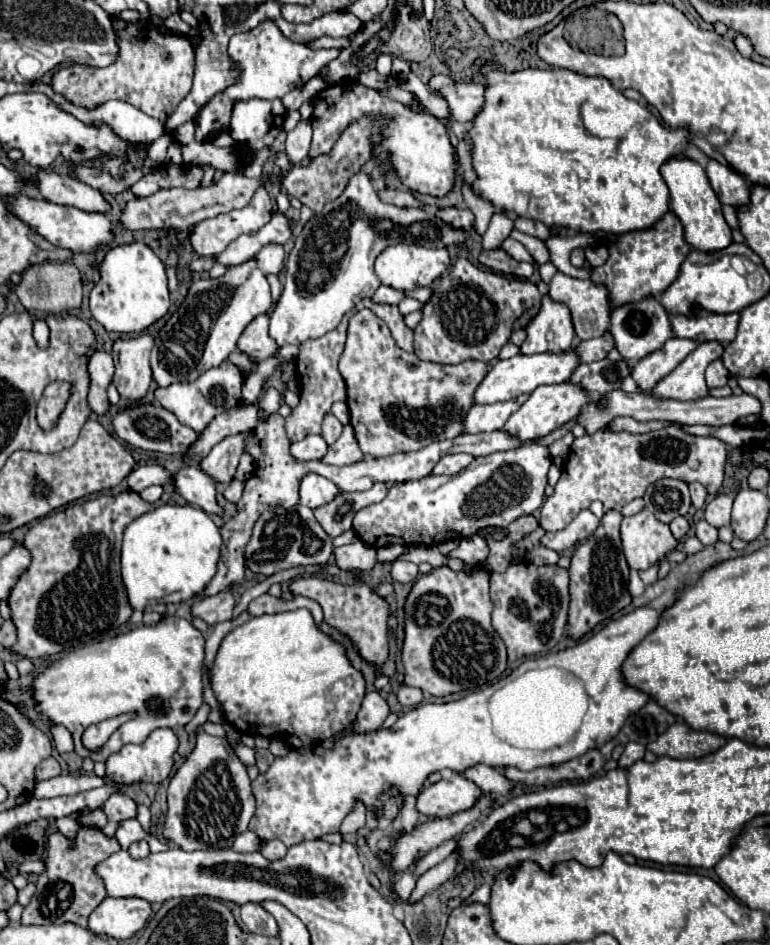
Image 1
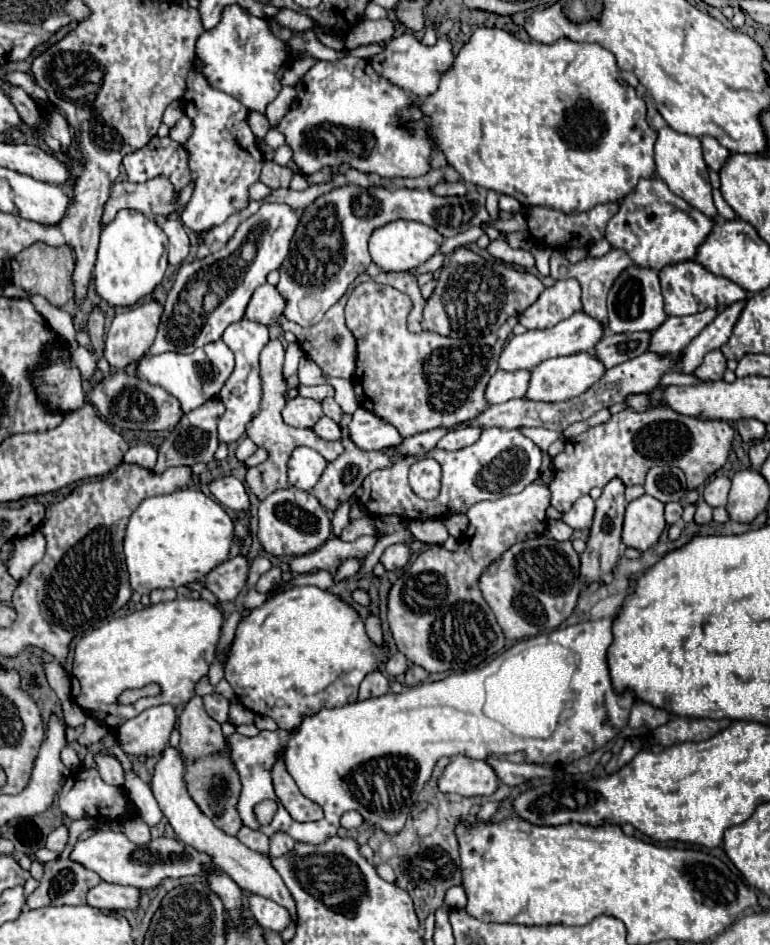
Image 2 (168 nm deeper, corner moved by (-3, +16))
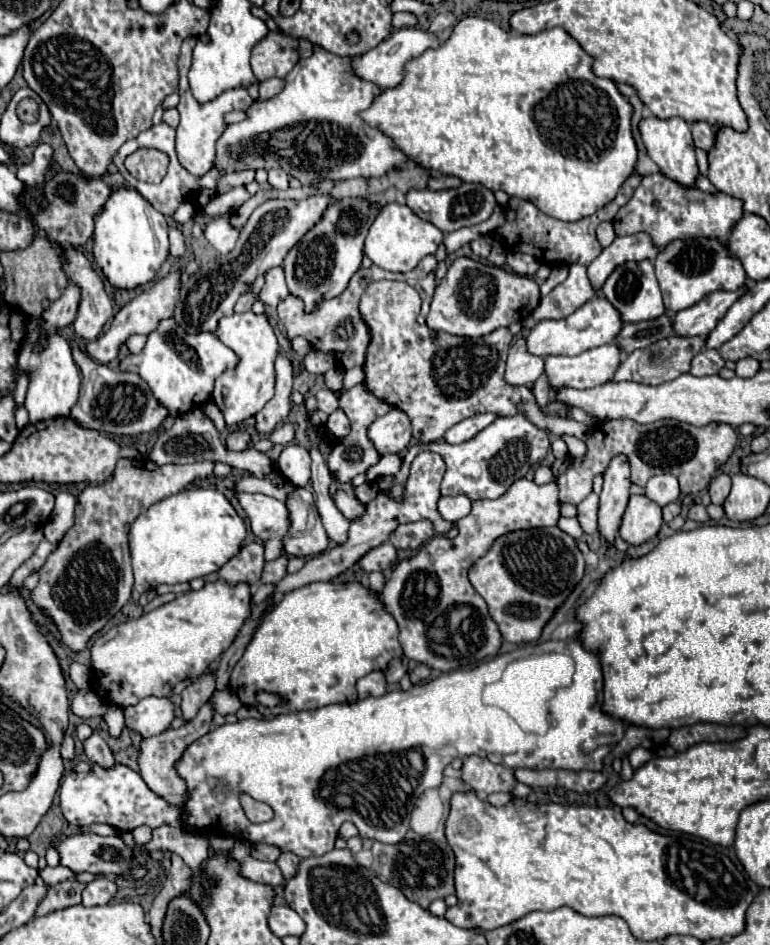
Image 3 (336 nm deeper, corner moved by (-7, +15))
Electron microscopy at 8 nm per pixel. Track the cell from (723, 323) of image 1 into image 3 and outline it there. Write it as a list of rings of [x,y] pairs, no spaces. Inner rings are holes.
[[[695,237],[695,239],[675,239],[665,245],[655,259],[655,275],[663,293],[663,303],[669,311],[677,313],[701,301],[701,297],[725,289],[735,291],[745,285],[745,269],[737,257],[731,257],[727,245],[719,239]]]

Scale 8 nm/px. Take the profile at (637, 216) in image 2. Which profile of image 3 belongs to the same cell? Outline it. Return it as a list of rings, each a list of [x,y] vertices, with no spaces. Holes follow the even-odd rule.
[[[657,173],[645,175],[633,197],[627,205],[623,205],[613,219],[613,227],[617,235],[631,235],[645,231],[653,237],[657,247],[665,247],[669,241],[685,239],[685,237],[717,237],[719,241],[727,241],[733,225],[743,217],[743,201],[727,195],[727,193],[705,193],[697,187],[681,187],[677,181]]]

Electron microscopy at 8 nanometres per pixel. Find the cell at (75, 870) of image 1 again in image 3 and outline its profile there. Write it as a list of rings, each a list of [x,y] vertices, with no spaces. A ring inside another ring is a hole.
[[[75,879],[63,881],[57,887],[49,887],[47,897],[41,901],[41,905],[37,909],[37,917],[47,915],[47,913],[57,911],[57,909],[65,909],[65,907],[71,907],[71,905],[79,905],[81,903],[81,891],[83,889],[85,889],[85,885],[81,885]]]

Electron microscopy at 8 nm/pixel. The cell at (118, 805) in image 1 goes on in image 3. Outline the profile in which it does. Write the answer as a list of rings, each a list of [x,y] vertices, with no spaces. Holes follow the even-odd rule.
[[[93,733],[89,739],[83,741],[83,751],[87,755],[87,759],[91,763],[97,763],[97,765],[113,765],[113,753],[109,749],[109,745],[103,741],[103,737],[99,733]]]

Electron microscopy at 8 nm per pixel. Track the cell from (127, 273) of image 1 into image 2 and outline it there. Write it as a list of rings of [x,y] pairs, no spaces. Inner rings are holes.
[[[119,212],[101,232],[95,264],[95,292],[109,306],[131,306],[149,296],[163,280],[167,270],[167,238],[163,230],[139,212]]]

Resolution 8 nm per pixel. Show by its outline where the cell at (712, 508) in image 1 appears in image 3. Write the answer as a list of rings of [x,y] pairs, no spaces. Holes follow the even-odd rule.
[[[719,473],[711,485],[709,485],[709,495],[711,495],[711,501],[717,503],[717,505],[723,505],[725,497],[729,495],[731,491],[731,477],[725,475],[725,473]]]

